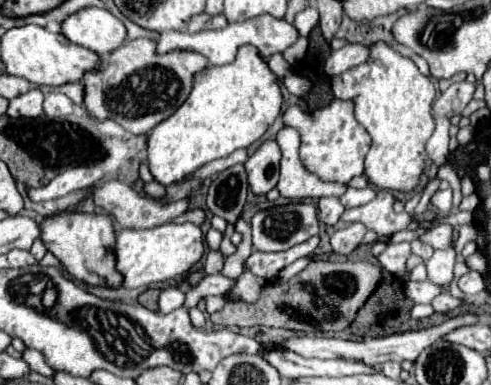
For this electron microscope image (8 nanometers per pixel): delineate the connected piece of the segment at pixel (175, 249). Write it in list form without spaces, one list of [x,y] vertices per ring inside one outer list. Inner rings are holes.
[[[165,223],[153,229],[123,229],[115,241],[117,271],[123,273],[123,287],[149,287],[157,281],[183,277],[199,263],[205,251],[205,239],[197,225]]]

